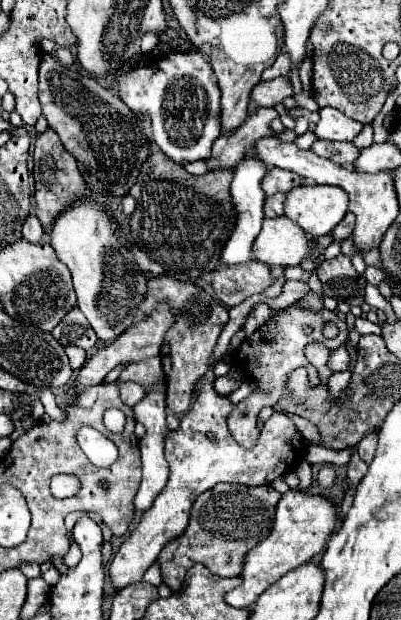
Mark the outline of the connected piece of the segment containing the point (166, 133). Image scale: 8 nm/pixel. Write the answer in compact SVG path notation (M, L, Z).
M170 49L164 57L156 57L148 65L120 73L120 77L116 77L116 91L132 111L150 113L154 141L160 147L160 151L166 157L170 157L174 163L186 165L208 157L214 139L220 135L220 89L210 77L212 77L212 67L206 61L206 57L202 57L202 53L196 51L182 53Z

